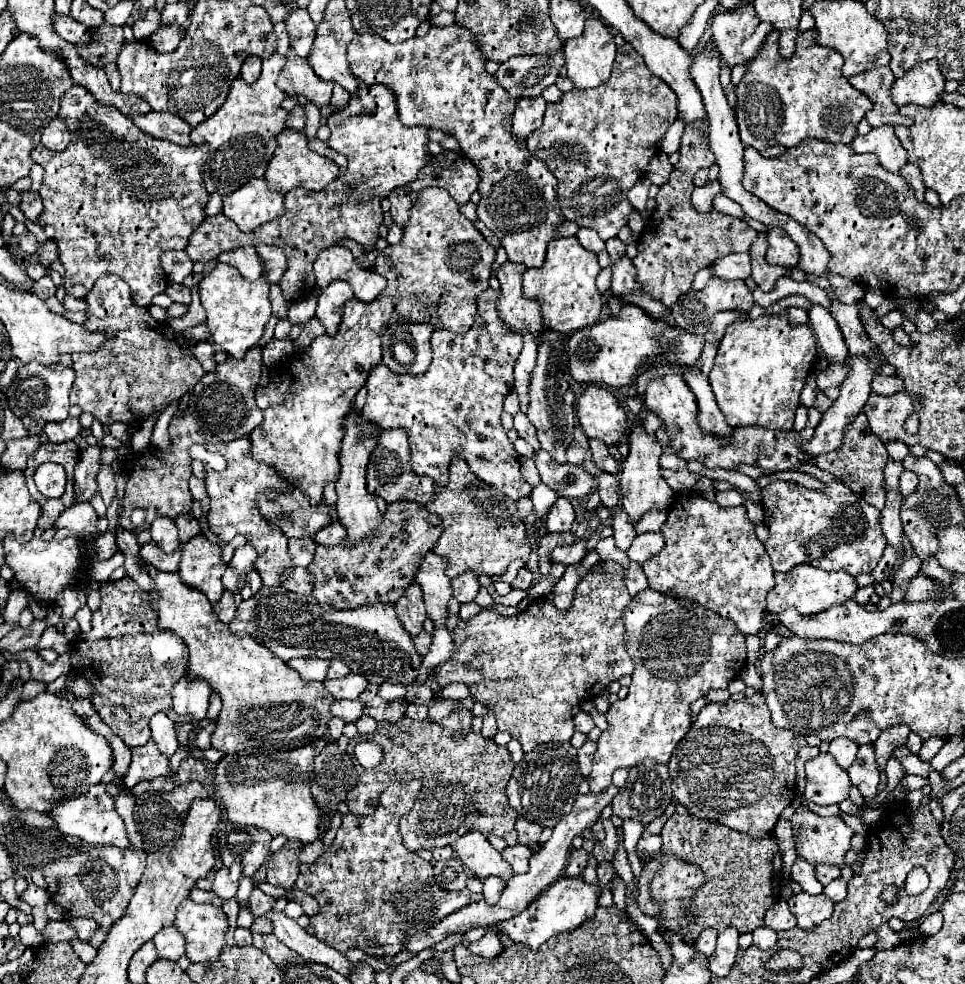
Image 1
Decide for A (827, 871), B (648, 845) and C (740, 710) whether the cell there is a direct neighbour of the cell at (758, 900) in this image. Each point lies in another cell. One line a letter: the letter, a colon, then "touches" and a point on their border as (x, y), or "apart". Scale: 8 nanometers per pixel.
A: apart
B: touches (661, 842)
C: touches (728, 827)

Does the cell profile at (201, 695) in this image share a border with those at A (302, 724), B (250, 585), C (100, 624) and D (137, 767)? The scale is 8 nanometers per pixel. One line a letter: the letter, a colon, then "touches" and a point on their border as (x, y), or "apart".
A: touches (201, 679)
B: apart
C: touches (172, 687)
D: apart

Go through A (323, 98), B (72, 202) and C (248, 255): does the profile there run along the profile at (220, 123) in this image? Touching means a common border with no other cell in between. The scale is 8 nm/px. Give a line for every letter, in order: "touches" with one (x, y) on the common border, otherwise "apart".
A: touches (278, 75)
B: touches (204, 164)
C: apart

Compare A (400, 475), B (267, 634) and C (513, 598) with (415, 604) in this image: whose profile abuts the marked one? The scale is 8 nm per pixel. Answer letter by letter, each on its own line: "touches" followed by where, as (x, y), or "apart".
A: apart
B: touches (401, 622)
C: apart

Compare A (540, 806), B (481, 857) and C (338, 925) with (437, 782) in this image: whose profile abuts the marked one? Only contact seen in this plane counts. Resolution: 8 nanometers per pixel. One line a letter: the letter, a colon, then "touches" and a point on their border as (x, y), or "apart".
A: touches (506, 795)
B: touches (468, 832)
C: touches (404, 815)

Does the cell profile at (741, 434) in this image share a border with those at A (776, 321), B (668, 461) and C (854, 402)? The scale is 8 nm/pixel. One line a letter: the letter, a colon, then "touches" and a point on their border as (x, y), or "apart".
A: touches (762, 427)
B: touches (680, 457)
C: touches (810, 439)

